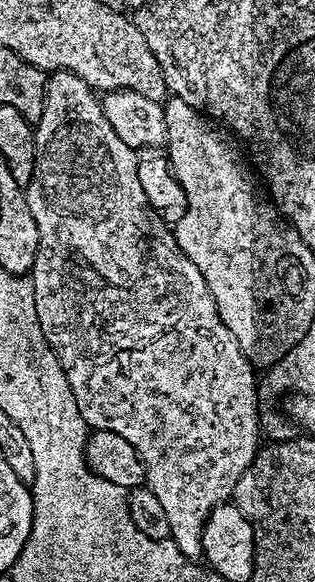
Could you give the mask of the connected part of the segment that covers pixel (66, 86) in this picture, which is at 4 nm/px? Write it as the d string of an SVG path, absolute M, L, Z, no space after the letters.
M56 71L47 78L44 91L44 110L40 120L34 125L34 156L30 161L32 178L26 184L28 210L38 227L40 246L32 264L30 280L34 287L34 303L38 323L48 340L48 346L60 360L62 371L70 383L70 391L78 403L78 411L84 424L93 430L105 429L114 431L114 435L122 435L134 451L144 461L144 476L147 488L158 495L158 503L162 503L162 511L166 511L170 540L174 542L181 554L188 559L201 556L201 531L204 521L215 505L223 505L233 496L235 485L250 467L262 445L260 427L260 410L262 398L258 392L258 377L252 374L253 362L245 357L240 344L230 335L230 331L222 323L216 310L214 299L194 263L176 245L175 232L162 220L146 199L146 191L142 191L142 183L138 183L137 150L132 149L110 127L100 110L98 97L85 81L78 75L67 71Z

